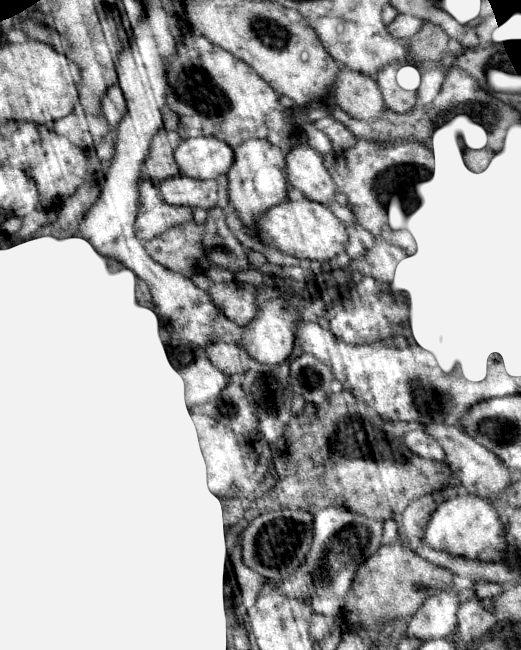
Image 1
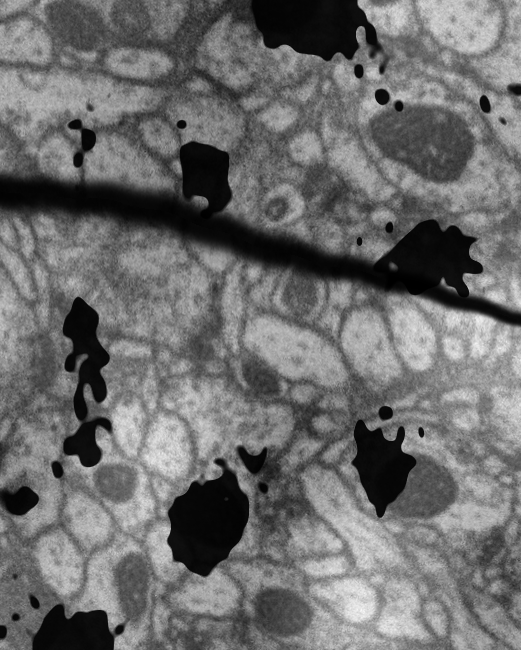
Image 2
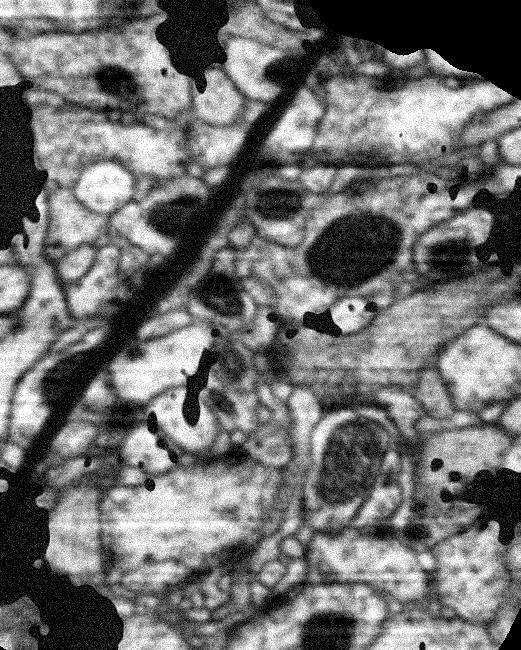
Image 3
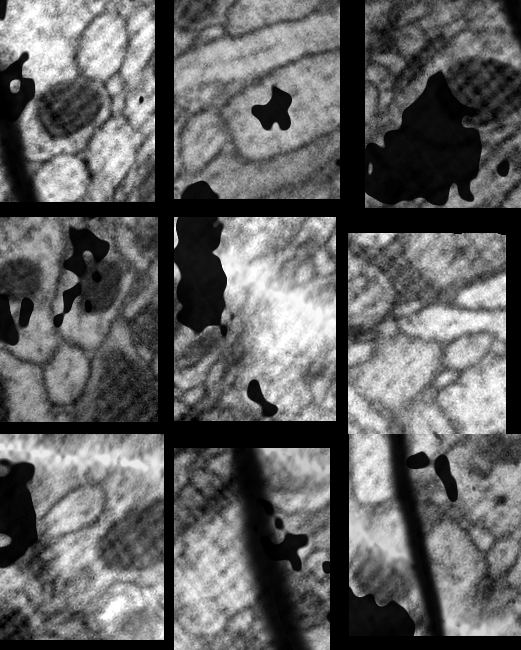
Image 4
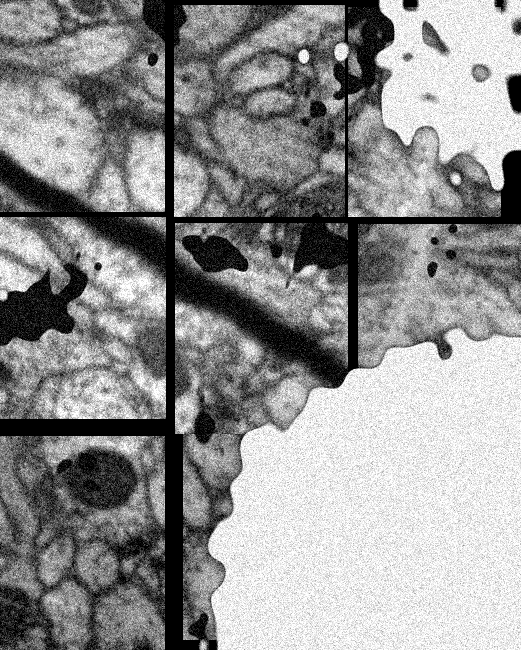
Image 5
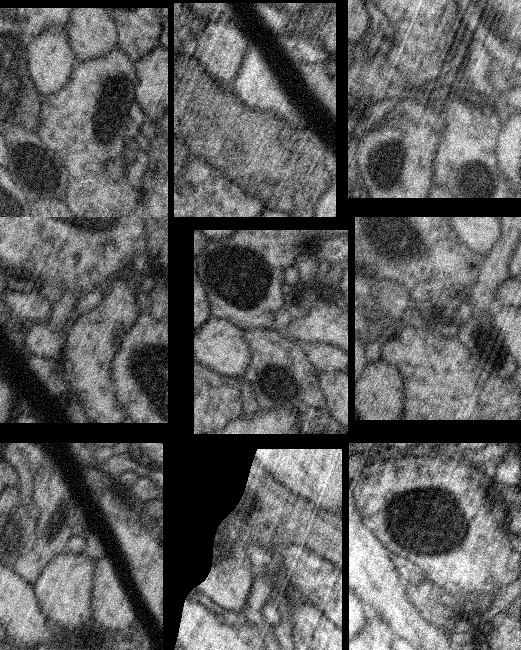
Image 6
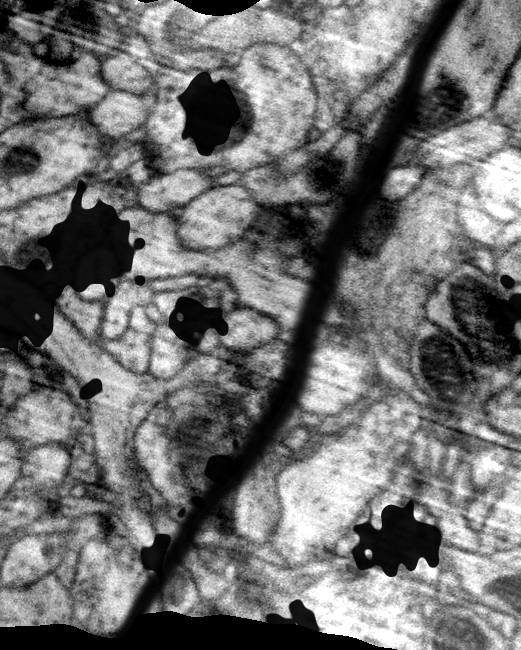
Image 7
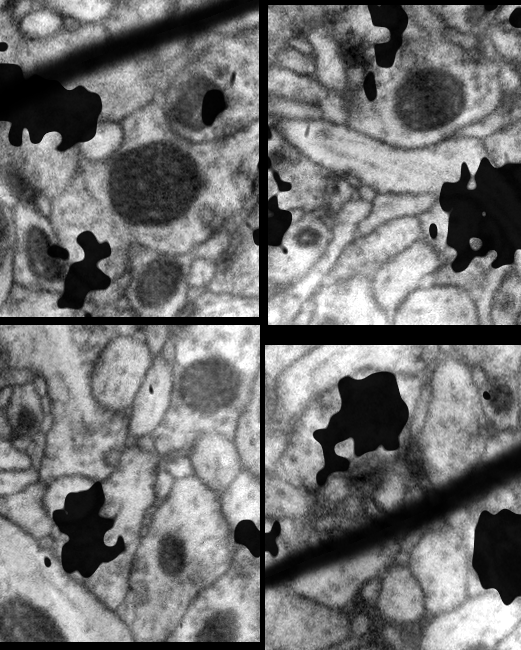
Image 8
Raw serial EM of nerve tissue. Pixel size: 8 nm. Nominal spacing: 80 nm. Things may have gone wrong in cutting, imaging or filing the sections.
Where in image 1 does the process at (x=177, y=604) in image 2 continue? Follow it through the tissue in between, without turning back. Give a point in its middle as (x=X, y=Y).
(x=201, y=157)

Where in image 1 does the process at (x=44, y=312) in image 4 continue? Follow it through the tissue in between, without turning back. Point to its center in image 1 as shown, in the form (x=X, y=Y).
(x=356, y=94)

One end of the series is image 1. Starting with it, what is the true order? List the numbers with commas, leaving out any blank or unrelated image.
1, 7, 5, 8, 3, 4, 6, 2

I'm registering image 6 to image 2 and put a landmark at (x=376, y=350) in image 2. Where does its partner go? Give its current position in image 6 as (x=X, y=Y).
(x=72, y=602)

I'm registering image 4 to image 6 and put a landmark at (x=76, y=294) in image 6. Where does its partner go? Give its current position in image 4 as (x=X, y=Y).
(x=492, y=525)

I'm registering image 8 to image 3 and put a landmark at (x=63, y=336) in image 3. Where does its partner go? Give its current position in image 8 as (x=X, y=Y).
(x=457, y=140)

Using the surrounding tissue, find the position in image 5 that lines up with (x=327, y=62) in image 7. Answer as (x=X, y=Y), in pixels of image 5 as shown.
(x=40, y=356)

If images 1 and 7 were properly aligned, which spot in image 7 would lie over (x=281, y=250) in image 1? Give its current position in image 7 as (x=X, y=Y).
(x=217, y=251)

